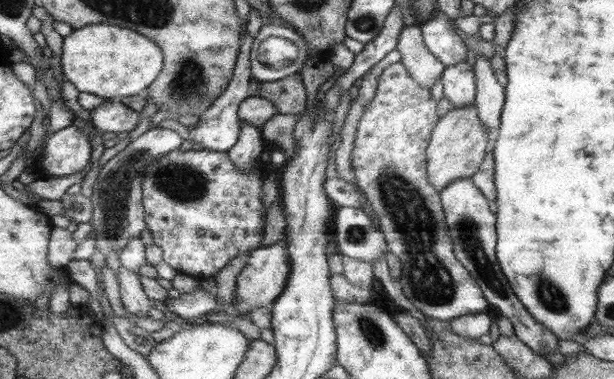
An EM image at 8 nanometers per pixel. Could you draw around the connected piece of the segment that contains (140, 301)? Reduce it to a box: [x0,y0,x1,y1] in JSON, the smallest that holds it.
[117,264,152,317]

